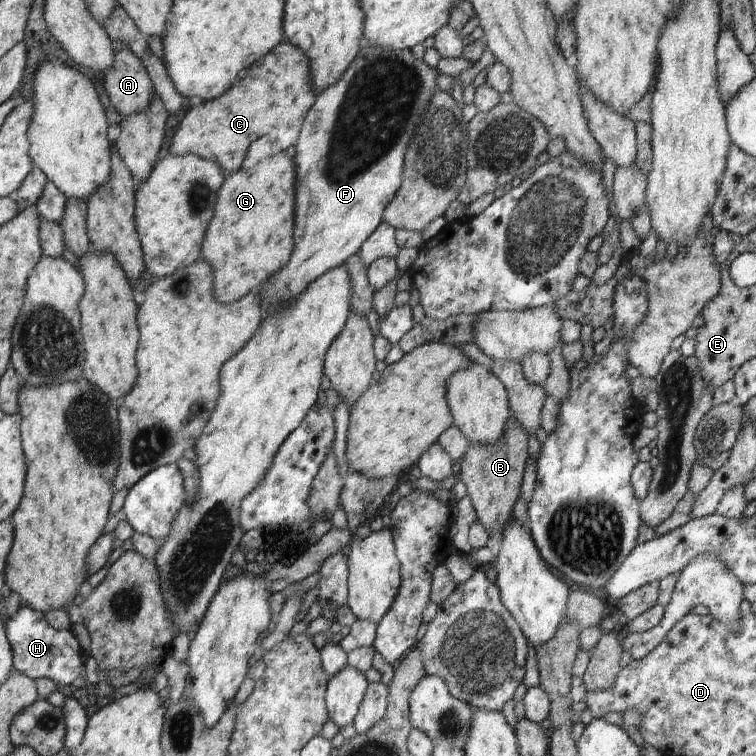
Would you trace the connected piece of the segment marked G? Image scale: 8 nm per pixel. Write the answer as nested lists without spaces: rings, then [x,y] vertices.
[[[260,138],[250,144],[244,164],[238,174],[232,174],[224,180],[218,190],[218,200],[214,208],[214,218],[206,230],[202,242],[201,259],[208,262],[214,270],[214,298],[220,304],[231,304],[242,299],[250,292],[257,291],[270,280],[274,270],[288,264],[294,250],[294,224],[296,222],[296,170],[292,164],[292,155],[272,152],[268,138]]]

